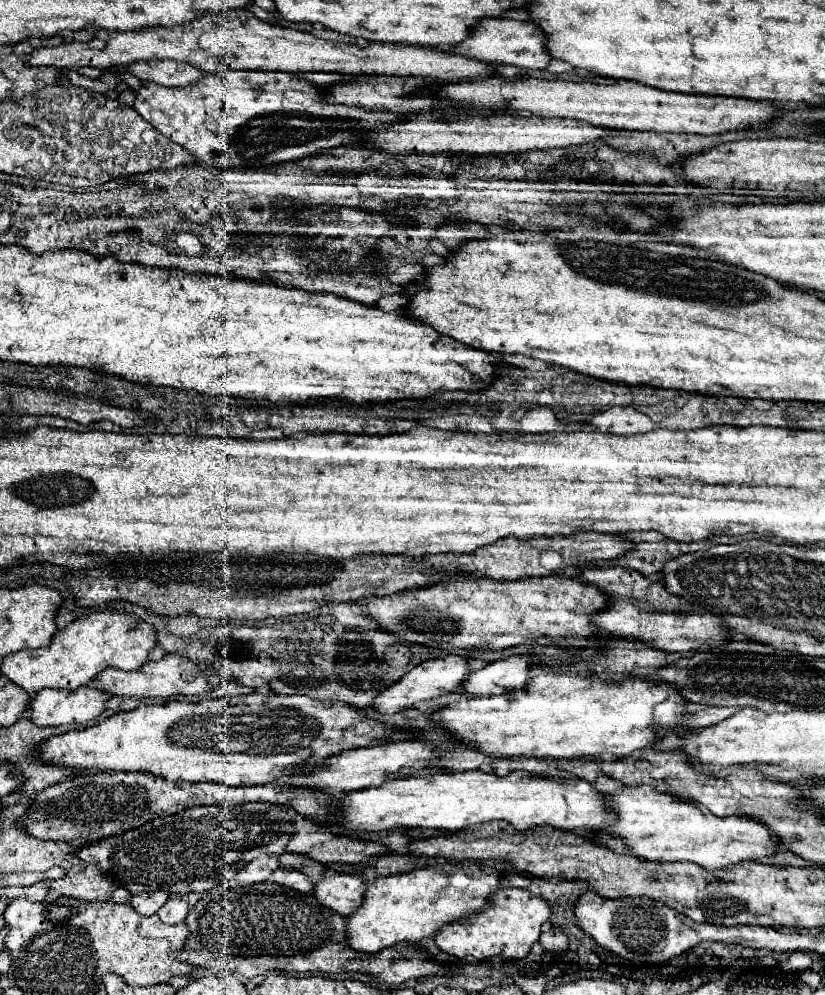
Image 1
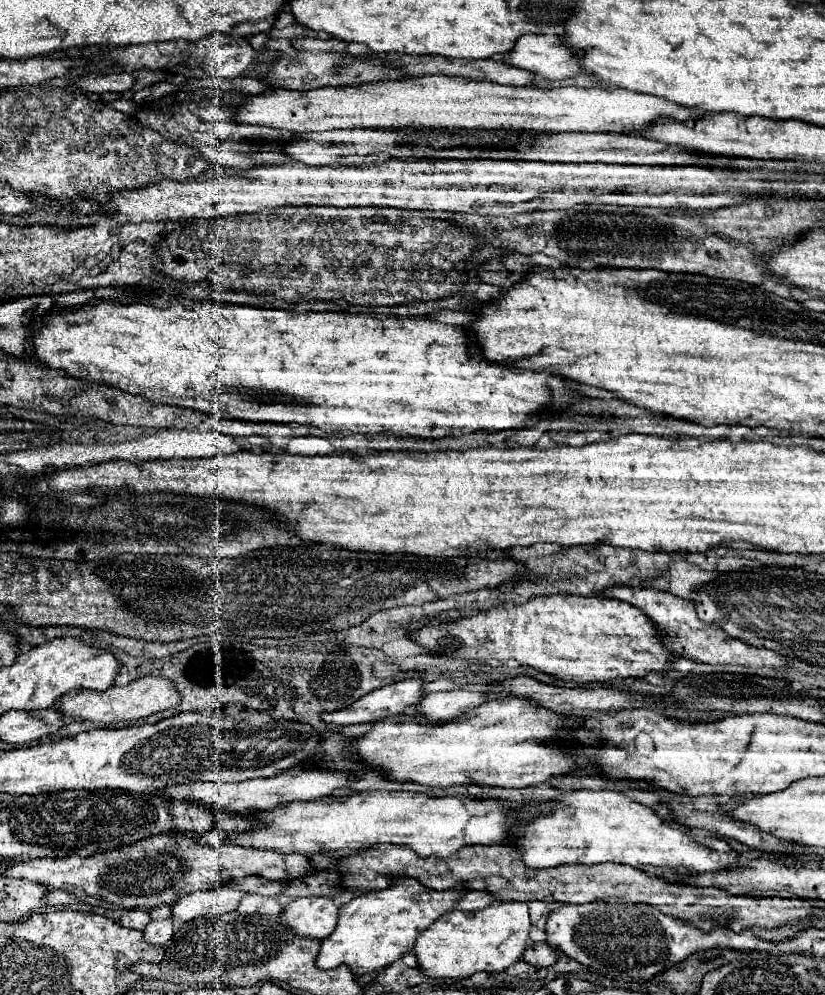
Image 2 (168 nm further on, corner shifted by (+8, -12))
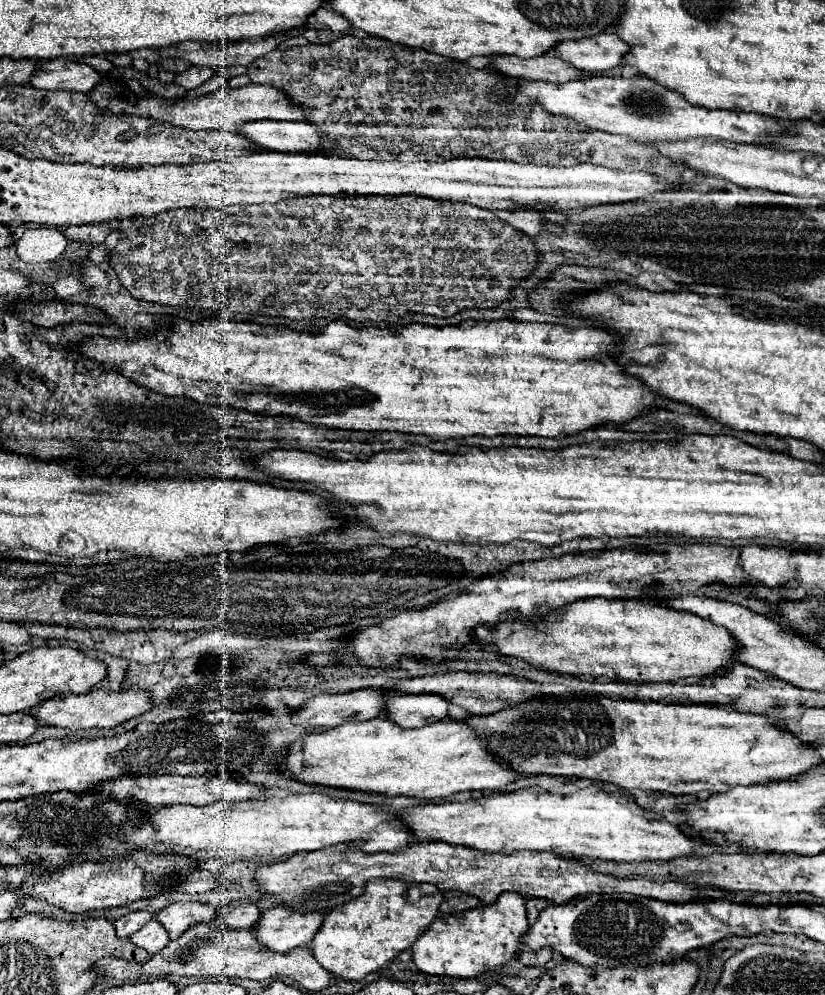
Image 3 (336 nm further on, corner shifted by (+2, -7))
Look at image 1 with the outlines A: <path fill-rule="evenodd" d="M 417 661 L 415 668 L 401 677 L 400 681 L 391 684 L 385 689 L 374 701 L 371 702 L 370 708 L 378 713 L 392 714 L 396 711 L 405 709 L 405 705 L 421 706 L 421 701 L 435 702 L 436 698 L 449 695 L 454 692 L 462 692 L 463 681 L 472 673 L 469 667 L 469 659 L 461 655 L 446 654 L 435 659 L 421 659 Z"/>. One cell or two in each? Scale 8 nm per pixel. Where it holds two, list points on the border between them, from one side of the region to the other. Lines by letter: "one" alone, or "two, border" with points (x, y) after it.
A: one

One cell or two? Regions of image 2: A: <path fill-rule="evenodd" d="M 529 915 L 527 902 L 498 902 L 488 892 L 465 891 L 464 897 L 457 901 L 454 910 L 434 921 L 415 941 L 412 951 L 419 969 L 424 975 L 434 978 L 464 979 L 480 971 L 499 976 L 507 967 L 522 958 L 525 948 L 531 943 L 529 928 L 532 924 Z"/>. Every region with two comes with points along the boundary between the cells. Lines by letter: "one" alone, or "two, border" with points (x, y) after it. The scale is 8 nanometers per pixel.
A: two, border (497, 901), (477, 910), (454, 910)

